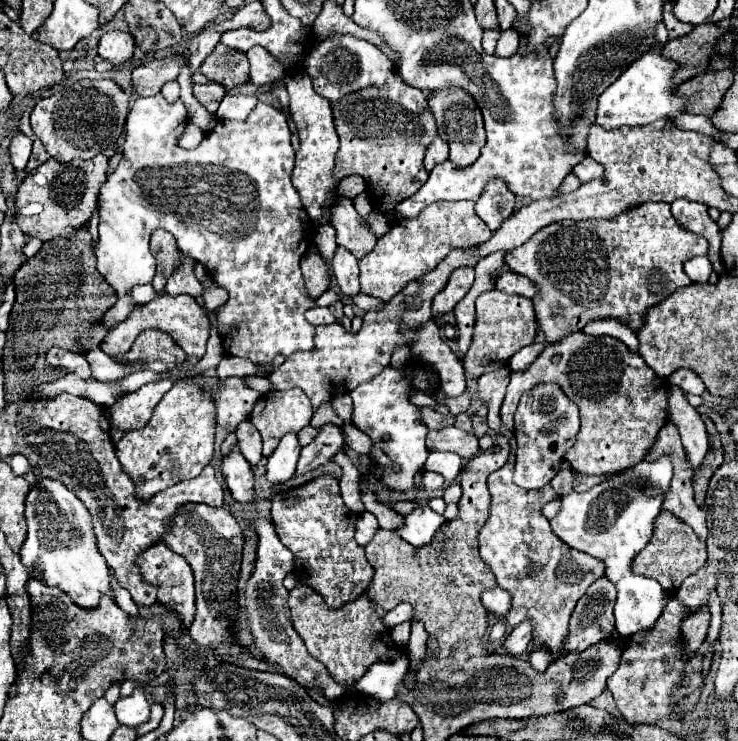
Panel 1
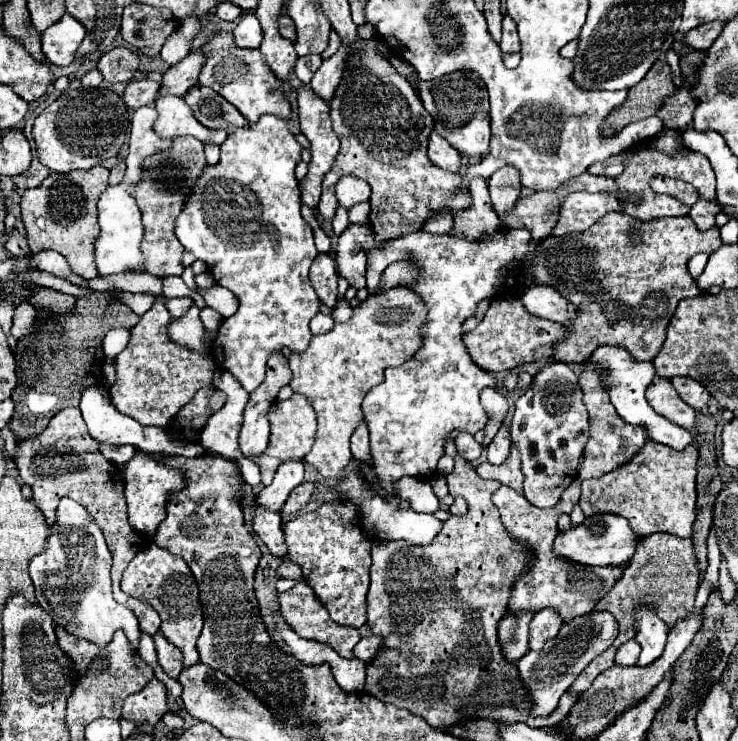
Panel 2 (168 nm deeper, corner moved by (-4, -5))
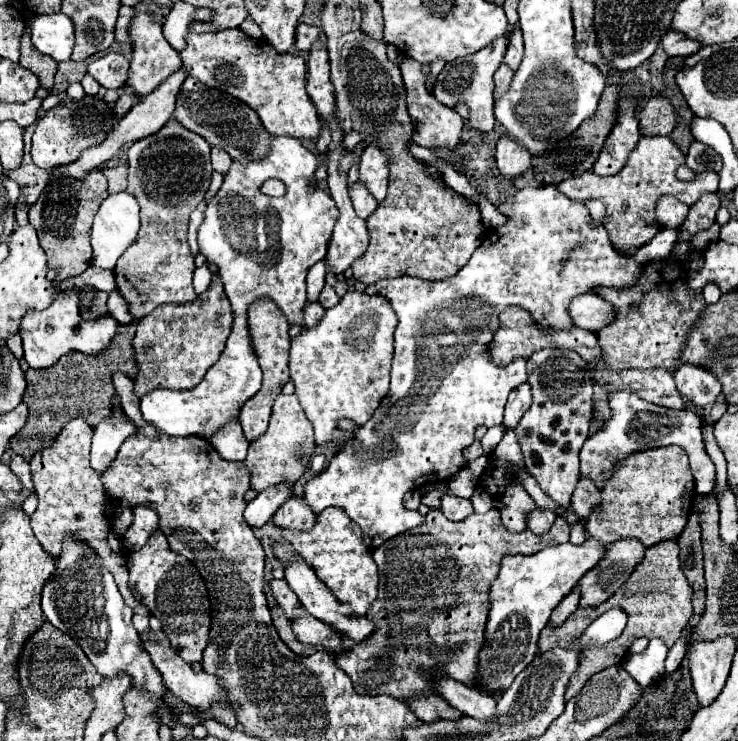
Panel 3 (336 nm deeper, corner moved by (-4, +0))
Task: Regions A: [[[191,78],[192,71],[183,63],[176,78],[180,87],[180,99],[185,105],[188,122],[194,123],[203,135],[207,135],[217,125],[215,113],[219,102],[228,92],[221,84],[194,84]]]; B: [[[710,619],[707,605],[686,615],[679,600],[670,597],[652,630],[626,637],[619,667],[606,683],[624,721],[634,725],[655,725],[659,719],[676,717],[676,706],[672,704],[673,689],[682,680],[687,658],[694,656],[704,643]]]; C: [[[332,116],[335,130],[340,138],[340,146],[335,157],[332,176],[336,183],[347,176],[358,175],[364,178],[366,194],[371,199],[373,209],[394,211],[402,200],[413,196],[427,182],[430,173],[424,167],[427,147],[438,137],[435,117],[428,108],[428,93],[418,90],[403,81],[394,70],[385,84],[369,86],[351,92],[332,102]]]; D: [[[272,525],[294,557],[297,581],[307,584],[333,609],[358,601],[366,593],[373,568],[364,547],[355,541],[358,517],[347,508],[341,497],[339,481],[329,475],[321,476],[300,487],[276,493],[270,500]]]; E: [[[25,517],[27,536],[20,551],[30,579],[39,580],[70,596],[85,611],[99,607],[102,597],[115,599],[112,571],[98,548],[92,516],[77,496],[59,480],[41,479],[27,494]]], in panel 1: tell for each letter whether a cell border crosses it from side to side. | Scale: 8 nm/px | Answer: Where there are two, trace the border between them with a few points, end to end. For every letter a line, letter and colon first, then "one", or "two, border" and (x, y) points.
A: two, border (194, 84), (192, 86), (192, 94), (214, 115)
B: two, border (686, 615), (681, 621), (680, 633), (685, 644), (683, 653), (687, 657)
C: one
D: one
E: one

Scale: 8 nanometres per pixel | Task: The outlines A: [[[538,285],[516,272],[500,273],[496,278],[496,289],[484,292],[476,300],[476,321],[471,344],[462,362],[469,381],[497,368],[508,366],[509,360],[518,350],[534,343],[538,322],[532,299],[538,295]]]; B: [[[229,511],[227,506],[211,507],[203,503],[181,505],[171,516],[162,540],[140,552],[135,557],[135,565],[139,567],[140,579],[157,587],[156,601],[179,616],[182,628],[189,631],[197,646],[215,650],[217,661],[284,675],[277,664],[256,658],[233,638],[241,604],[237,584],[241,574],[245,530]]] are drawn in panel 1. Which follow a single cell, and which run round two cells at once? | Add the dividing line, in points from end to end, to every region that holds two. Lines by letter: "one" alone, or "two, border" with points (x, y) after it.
A: two, border (496, 289), (508, 294), (531, 299)
B: two, border (160, 541), (178, 553), (187, 562), (192, 571), (195, 612), (188, 629)

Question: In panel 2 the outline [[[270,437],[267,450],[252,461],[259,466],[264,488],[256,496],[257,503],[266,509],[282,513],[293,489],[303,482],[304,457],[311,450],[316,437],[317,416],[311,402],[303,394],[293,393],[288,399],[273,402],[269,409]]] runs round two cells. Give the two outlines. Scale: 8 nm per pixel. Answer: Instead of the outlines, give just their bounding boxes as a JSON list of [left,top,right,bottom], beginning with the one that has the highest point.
[[252,393,317,486],[256,460,304,513]]

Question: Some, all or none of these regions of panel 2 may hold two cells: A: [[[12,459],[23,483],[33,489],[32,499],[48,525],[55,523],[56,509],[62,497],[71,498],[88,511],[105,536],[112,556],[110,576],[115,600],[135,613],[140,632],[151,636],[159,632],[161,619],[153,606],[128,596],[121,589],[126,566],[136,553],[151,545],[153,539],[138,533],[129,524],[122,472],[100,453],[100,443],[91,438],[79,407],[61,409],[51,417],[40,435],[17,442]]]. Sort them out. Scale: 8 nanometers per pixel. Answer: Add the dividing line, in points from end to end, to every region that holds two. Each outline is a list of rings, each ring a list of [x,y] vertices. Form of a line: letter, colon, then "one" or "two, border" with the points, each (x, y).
A: one

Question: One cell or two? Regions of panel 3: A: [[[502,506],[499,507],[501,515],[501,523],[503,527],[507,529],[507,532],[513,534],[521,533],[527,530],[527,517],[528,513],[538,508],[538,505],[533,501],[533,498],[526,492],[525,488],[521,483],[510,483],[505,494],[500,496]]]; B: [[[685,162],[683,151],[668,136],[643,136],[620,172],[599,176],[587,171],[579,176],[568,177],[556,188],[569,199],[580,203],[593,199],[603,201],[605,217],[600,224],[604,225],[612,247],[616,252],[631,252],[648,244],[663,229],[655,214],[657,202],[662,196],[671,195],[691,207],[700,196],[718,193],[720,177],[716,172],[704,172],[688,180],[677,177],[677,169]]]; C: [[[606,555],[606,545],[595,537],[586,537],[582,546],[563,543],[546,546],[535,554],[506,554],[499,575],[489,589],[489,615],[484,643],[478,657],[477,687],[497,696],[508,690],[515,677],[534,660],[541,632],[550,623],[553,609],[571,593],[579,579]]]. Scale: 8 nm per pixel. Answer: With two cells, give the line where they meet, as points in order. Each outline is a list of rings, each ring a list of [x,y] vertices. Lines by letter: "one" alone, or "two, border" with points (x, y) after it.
A: one
B: one
C: one

